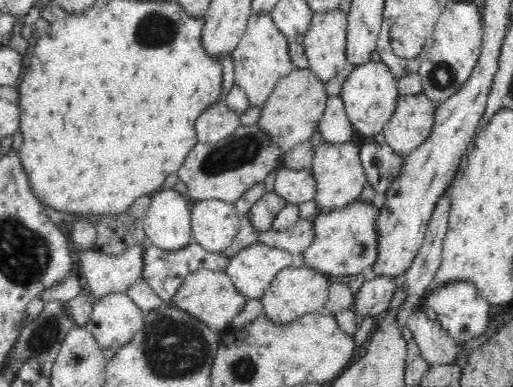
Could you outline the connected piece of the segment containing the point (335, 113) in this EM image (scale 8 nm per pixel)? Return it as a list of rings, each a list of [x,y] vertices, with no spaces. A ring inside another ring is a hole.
[[[340,95],[328,97],[324,115],[320,117],[317,129],[322,136],[322,142],[334,146],[351,143],[354,137],[352,129]]]

